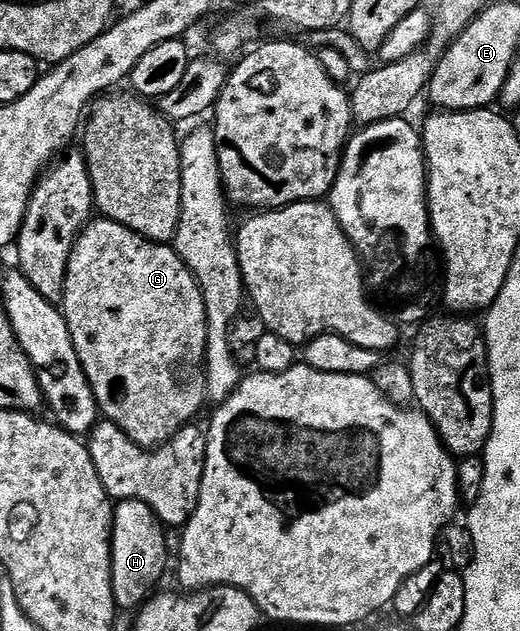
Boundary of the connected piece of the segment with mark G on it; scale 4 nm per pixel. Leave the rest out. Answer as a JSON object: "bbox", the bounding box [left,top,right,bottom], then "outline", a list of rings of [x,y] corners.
{"bbox":[60,218,206,450],"outline":[[[105,218],[91,219],[79,231],[70,249],[70,256],[66,259],[66,276],[62,279],[62,291],[60,293],[60,311],[66,319],[66,325],[70,331],[70,340],[74,343],[74,352],[78,355],[78,365],[86,375],[86,381],[90,384],[92,394],[98,403],[99,413],[109,423],[120,429],[121,435],[130,443],[147,450],[153,449],[159,444],[165,444],[171,436],[191,423],[190,420],[206,400],[206,373],[204,361],[206,359],[206,303],[202,297],[202,289],[198,287],[197,280],[187,268],[186,263],[178,257],[178,253],[166,242],[145,240],[137,236],[132,230],[120,226],[114,220]]]}

